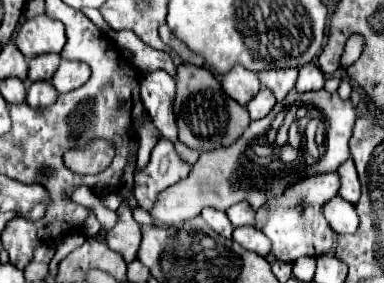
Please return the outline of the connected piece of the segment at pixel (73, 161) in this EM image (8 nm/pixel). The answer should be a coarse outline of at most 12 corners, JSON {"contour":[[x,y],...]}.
{"contour":[[90,142],[64,154],[78,174],[98,174],[114,158],[114,146]]}

